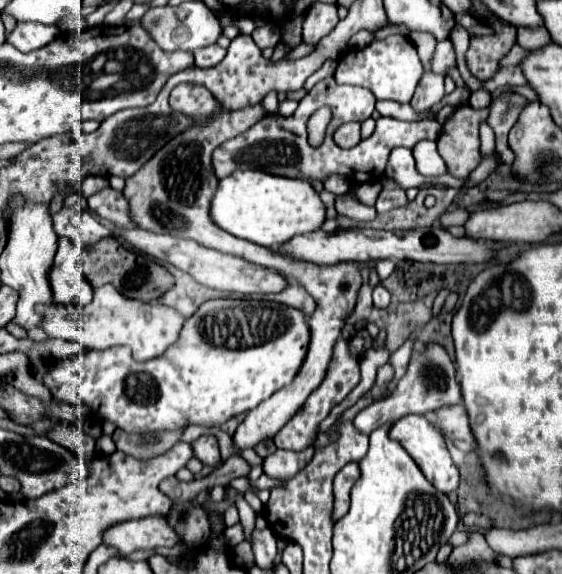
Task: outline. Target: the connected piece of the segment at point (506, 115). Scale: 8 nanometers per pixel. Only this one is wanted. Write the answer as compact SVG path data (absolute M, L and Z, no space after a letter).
M503 94L497 100L491 100L489 104L489 116L487 116L487 124L493 128L495 132L495 152L501 158L501 164L511 164L513 162L513 152L507 144L507 134L509 130L515 126L523 106L525 106L525 96L521 94Z

